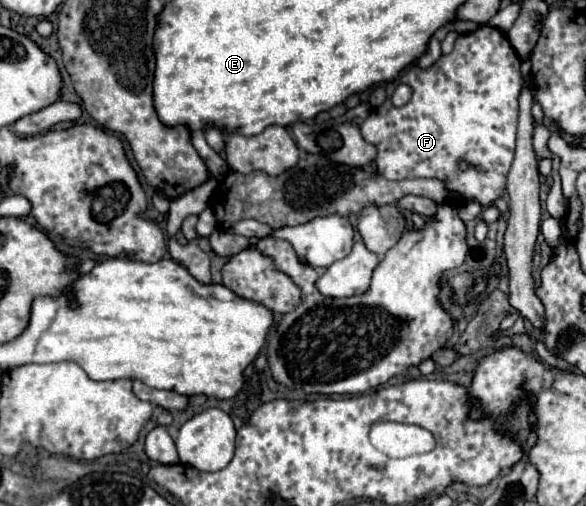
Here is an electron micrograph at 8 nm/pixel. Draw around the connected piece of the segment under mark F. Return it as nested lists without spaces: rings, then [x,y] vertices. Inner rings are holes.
[[[482,25],[470,33],[462,33],[458,39],[456,39],[456,45],[454,45],[454,51],[448,53],[448,55],[442,55],[434,65],[430,65],[428,69],[420,69],[420,67],[408,67],[398,79],[394,79],[392,83],[388,83],[388,97],[386,101],[372,109],[370,115],[364,119],[362,123],[362,137],[368,141],[368,143],[374,143],[376,149],[378,149],[378,155],[376,155],[376,169],[380,175],[384,175],[386,179],[406,179],[406,177],[432,177],[432,179],[440,179],[446,189],[450,193],[458,193],[458,197],[466,199],[466,201],[476,201],[480,203],[482,207],[490,207],[498,197],[504,197],[506,195],[506,175],[508,175],[508,169],[512,165],[512,159],[514,159],[514,145],[516,145],[516,119],[518,119],[518,95],[520,95],[520,89],[522,89],[522,75],[520,75],[520,57],[518,53],[512,49],[510,41],[506,39],[506,35],[494,27],[488,27],[488,25]],[[398,83],[406,83],[412,87],[412,99],[410,103],[406,103],[404,107],[394,107],[390,101],[392,101],[392,91]],[[460,159],[466,159],[466,163],[470,165],[468,169],[460,169],[458,167],[458,161]]]

